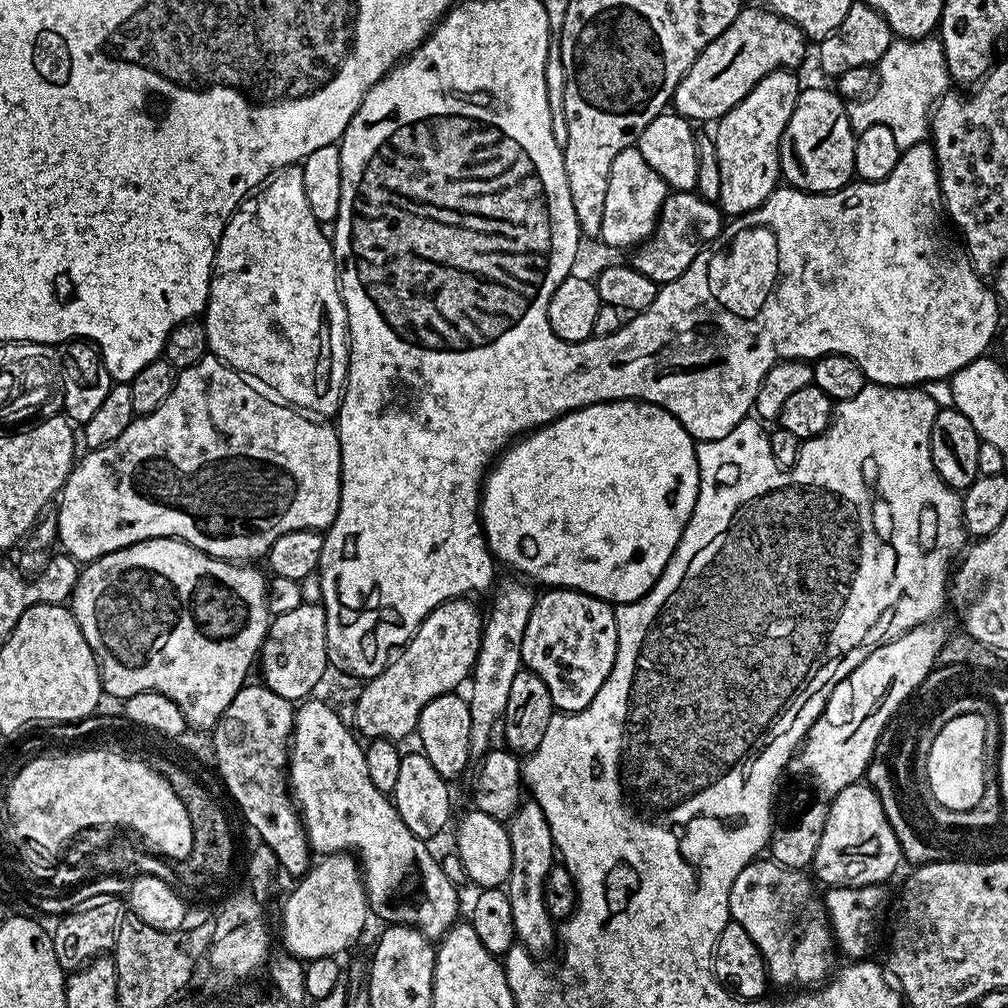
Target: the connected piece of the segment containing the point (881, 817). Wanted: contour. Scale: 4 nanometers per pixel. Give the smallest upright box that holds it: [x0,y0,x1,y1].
[810,782,902,888]

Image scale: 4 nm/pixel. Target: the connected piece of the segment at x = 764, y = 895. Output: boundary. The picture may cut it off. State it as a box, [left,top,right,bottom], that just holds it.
[728,858,834,990]

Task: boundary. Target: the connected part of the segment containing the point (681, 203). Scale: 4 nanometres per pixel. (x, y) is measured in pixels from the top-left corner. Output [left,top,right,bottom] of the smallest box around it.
[630,191,725,286]

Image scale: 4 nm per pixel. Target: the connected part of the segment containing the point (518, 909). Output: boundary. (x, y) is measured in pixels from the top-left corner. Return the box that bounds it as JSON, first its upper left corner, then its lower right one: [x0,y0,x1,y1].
[506,798,558,958]

